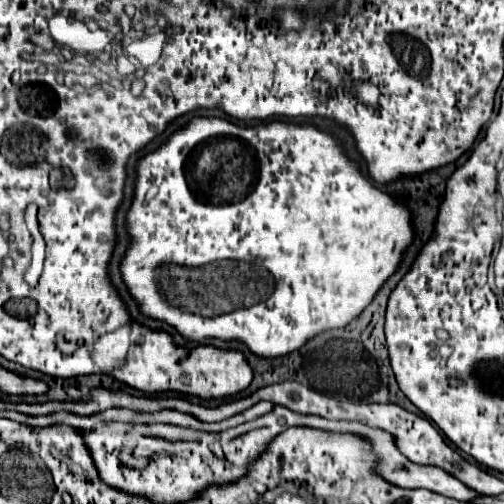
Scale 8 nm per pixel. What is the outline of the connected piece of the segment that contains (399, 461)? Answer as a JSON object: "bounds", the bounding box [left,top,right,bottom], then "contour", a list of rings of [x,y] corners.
{"bounds":[369,429,483,503],"contour":[[[379,429],[379,431],[373,431],[373,433],[369,435],[369,437],[375,441],[375,443],[373,443],[375,449],[379,449],[381,461],[379,461],[379,467],[377,467],[377,469],[379,469],[379,475],[383,475],[385,481],[389,481],[389,483],[393,483],[393,485],[409,487],[409,489],[419,489],[419,487],[423,487],[423,489],[441,493],[441,495],[445,495],[445,497],[453,497],[453,499],[457,499],[457,501],[467,501],[467,503],[471,503],[471,501],[477,499],[477,497],[483,497],[483,495],[479,495],[477,491],[471,491],[467,485],[459,483],[459,479],[451,479],[451,475],[447,475],[447,471],[439,471],[439,467],[419,467],[419,463],[411,463],[411,459],[407,459],[405,455],[401,455],[397,443],[391,445],[391,439],[385,437],[385,433],[387,433],[387,431]]]}

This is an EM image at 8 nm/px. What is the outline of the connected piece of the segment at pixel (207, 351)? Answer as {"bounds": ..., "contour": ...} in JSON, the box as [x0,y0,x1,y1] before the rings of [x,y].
{"bounds":[111,323,253,399],"contour":[[[133,323],[133,349],[123,367],[111,371],[111,375],[141,393],[179,391],[197,395],[201,399],[227,397],[249,387],[253,369],[239,349],[219,349],[215,345],[183,347],[173,341],[173,335],[163,329],[149,329],[141,323]]]}

